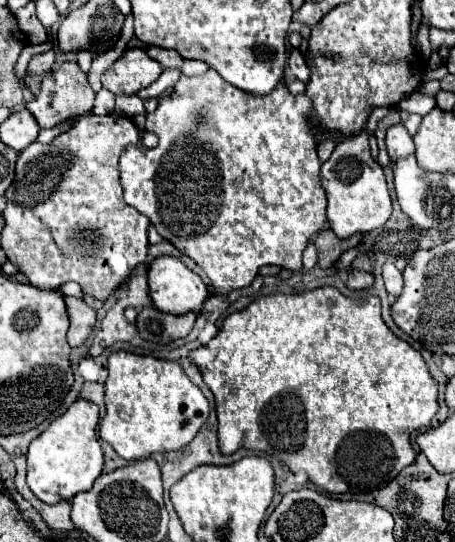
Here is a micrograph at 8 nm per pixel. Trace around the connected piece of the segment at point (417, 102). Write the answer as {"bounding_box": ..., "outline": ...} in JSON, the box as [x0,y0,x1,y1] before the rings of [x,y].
{"bounding_box":[398,93,436,115],"outline":[[[410,93],[410,95],[406,95],[398,105],[400,105],[402,111],[418,113],[418,115],[428,115],[428,113],[436,107],[436,95]]]}

